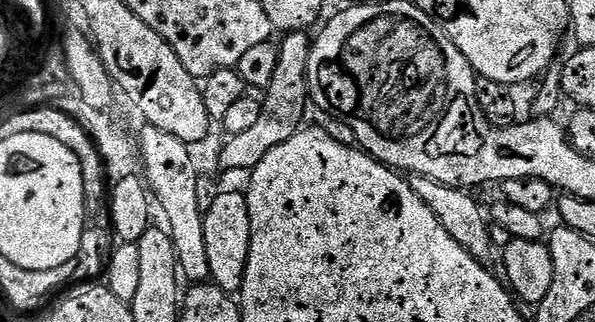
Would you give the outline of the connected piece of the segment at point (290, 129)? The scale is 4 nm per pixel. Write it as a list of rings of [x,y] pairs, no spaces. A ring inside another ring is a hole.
[[[288,33],[283,36],[284,43],[279,44],[278,69],[274,69],[274,77],[262,95],[262,117],[258,117],[254,129],[231,136],[227,140],[229,143],[220,151],[220,163],[226,170],[251,172],[258,161],[262,161],[262,157],[266,157],[270,149],[274,149],[274,145],[290,141],[290,137],[301,130],[304,110],[310,107],[308,59],[312,53],[312,43],[306,36],[304,33]]]

